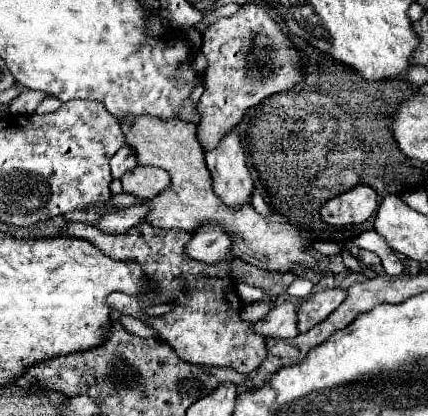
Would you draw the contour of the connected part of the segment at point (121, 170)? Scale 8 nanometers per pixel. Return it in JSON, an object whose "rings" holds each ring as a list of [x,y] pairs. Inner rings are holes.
{"rings":[[[127,145],[121,147],[119,153],[115,153],[115,157],[111,159],[111,175],[113,175],[113,179],[121,179],[135,165],[137,165],[137,159],[135,159],[133,151]]]}

